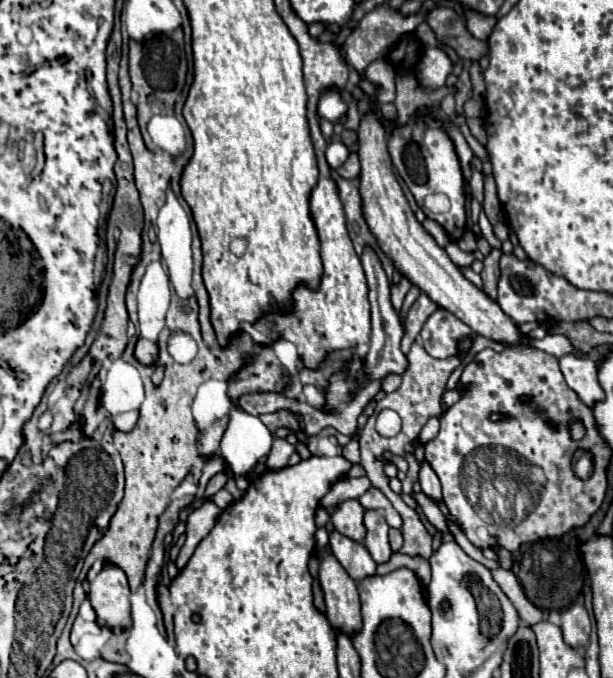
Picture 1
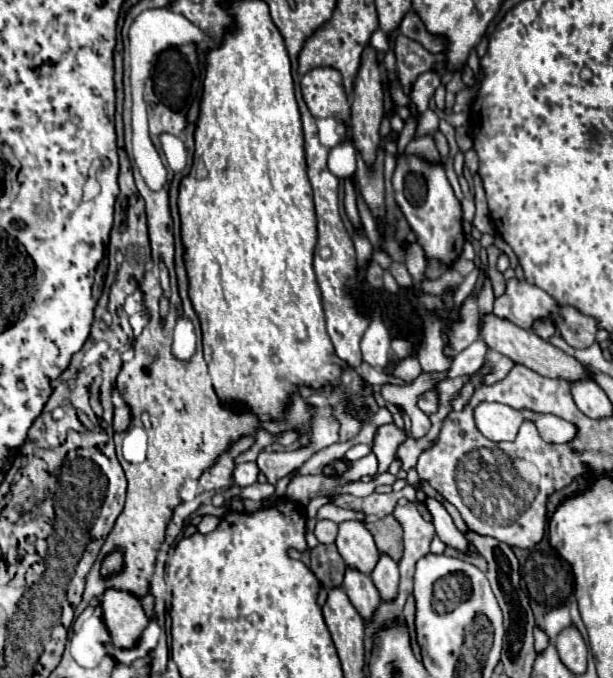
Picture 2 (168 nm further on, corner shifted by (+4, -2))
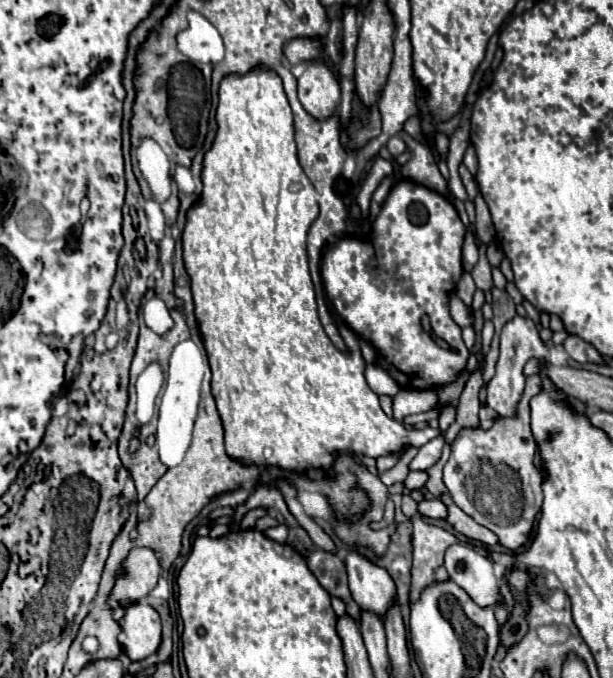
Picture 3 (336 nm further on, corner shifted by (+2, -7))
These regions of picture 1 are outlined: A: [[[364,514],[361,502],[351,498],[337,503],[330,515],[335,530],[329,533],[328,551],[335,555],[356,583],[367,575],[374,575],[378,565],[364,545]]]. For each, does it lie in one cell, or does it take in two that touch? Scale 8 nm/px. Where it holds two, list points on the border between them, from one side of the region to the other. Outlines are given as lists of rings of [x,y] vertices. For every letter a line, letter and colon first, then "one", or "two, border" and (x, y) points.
A: two, border (335, 530), (349, 536), (363, 542)

